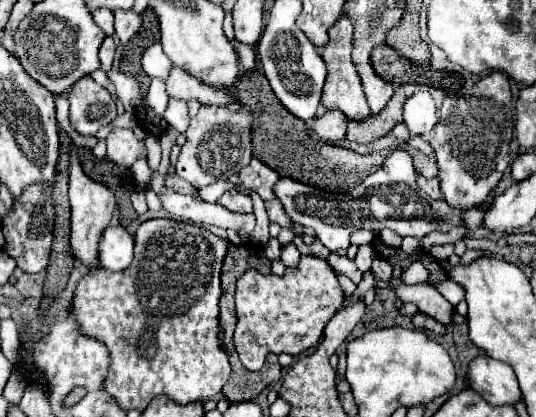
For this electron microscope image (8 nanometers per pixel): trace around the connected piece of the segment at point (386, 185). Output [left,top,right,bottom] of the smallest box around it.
[274,150,486,252]

